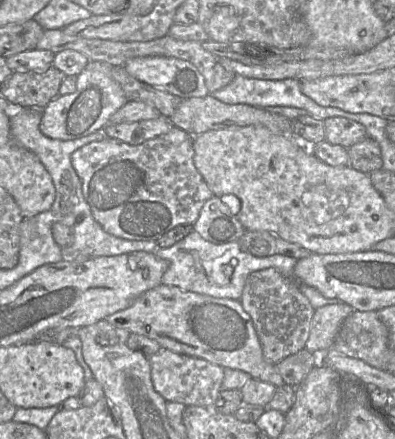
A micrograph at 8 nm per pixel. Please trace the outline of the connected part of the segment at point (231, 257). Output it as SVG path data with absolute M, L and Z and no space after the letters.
M195 230L169 248L157 248L155 254L169 262L169 267L162 277L162 284L215 298L235 300L241 299L246 279L250 273L275 268L285 278L293 280L295 278L294 267L297 263L296 258L287 255L256 257L250 252L243 252L237 241L214 244L202 238Z

